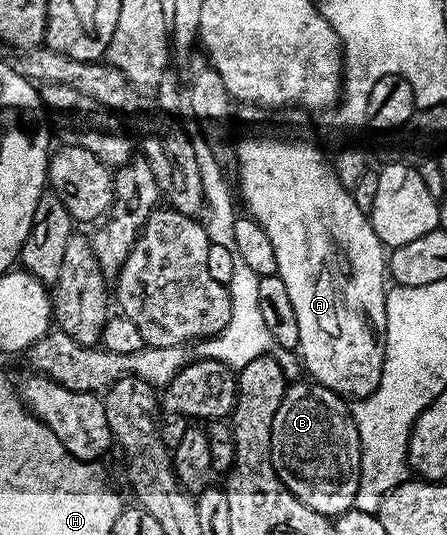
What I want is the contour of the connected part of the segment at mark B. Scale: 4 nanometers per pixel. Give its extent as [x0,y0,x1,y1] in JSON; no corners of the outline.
[270,382,362,518]

